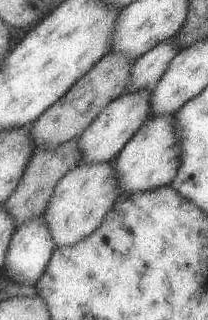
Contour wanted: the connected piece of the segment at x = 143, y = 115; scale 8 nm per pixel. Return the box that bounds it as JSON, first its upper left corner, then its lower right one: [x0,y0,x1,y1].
[79,87,152,163]

